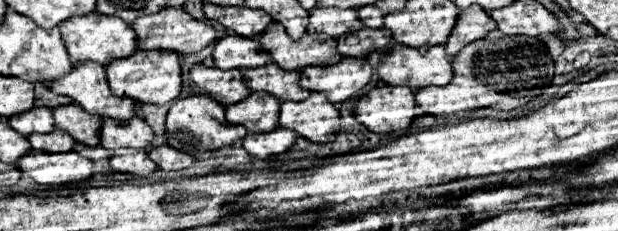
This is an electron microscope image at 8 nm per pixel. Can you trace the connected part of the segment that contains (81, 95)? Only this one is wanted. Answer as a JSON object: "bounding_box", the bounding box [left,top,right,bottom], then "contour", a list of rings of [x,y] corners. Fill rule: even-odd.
{"bounding_box":[48,62,136,120],"contour":[[[96,62],[76,64],[74,70],[48,84],[56,94],[70,96],[86,112],[110,116],[114,120],[130,120],[136,116],[132,98],[118,98],[106,86],[106,72]]]}

